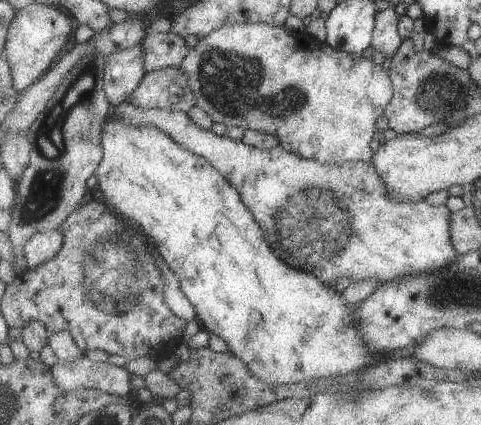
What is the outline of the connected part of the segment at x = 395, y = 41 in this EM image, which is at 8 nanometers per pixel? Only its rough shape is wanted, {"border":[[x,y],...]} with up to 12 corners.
{"border":[[395,6],[379,11],[372,47],[393,56],[403,44]]}

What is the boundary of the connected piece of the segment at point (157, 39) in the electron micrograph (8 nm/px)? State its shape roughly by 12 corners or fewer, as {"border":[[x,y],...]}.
{"border":[[151,32],[141,45],[148,72],[179,68],[187,39]]}

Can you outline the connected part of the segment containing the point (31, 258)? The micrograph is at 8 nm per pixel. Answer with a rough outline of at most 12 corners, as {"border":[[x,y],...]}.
{"border":[[61,228],[35,233],[24,248],[26,272],[57,256]]}

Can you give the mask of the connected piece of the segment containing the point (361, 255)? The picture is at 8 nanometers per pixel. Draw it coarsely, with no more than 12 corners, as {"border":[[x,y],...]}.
{"border":[[139,108],[240,192],[275,252],[326,284],[458,259],[446,204]]}

